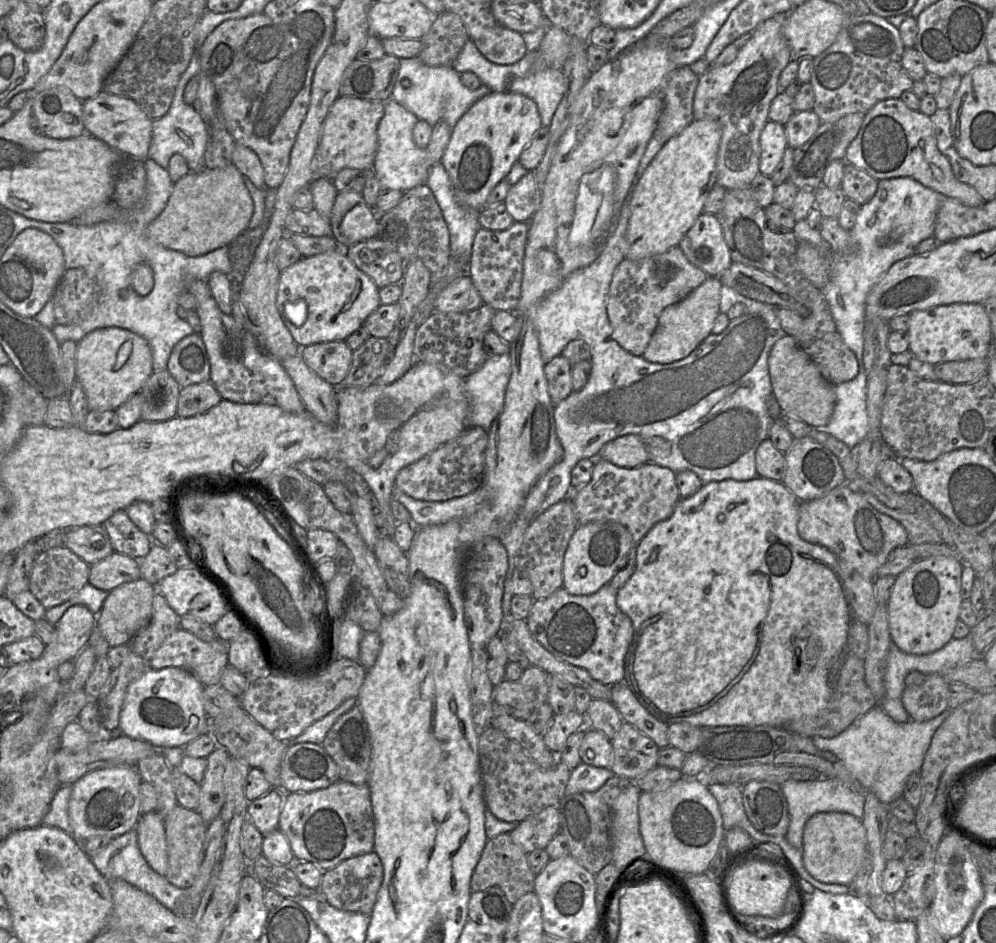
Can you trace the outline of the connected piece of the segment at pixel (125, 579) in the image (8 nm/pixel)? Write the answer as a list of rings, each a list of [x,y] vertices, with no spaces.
[[[113,552],[108,557],[90,565],[88,583],[107,592],[141,578],[139,561]]]

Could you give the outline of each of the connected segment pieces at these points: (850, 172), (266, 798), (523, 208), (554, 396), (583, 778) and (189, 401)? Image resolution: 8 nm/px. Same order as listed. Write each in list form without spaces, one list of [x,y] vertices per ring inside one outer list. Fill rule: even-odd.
[[[845,163],[844,176],[840,188],[846,198],[863,205],[873,198],[877,187],[878,180],[876,178],[862,169]]]
[[[272,789],[249,803],[247,817],[263,836],[278,829],[283,801],[281,789]]]
[[[528,171],[510,187],[505,204],[514,221],[531,220],[539,205],[539,189],[534,171]]]
[[[562,354],[555,356],[544,368],[548,392],[554,404],[564,400],[573,392],[572,364]]]
[[[581,762],[570,773],[565,788],[565,795],[595,792],[603,786],[612,775],[613,773],[610,768],[594,767]]]
[[[210,381],[188,385],[180,389],[177,416],[187,418],[203,414],[221,400],[221,395]]]

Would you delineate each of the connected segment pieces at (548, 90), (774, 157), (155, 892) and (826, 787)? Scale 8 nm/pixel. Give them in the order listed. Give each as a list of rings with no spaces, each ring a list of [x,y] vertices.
[[[468,39],[460,54],[452,64],[452,68],[459,74],[473,72],[481,80],[482,84],[488,86],[495,92],[513,92],[525,95],[536,103],[541,117],[543,127],[549,127],[553,116],[569,87],[569,78],[562,69],[545,69],[530,73],[530,68],[535,60],[535,52],[529,53],[514,64],[500,65],[490,62],[479,51],[472,40]]]
[[[769,120],[760,136],[760,172],[771,177],[787,147],[785,126]]]
[[[135,829],[114,838],[102,851],[89,854],[90,859],[100,873],[107,879],[119,878],[155,897],[162,905],[177,913],[177,904],[183,896],[184,889],[171,884],[166,876],[155,872],[142,855]]]
[[[819,779],[814,781],[786,781],[779,785],[788,804],[790,823],[786,834],[787,841],[796,849],[803,845],[803,833],[806,822],[821,812],[842,812],[858,819],[864,815],[864,793],[850,789],[837,779]]]

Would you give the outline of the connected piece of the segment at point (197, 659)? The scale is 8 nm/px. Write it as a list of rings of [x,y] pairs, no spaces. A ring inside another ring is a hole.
[[[177,629],[168,636],[148,663],[148,667],[154,670],[166,667],[184,669],[196,677],[205,687],[220,684],[222,673],[227,665],[227,642],[220,639],[204,642],[183,629]]]

